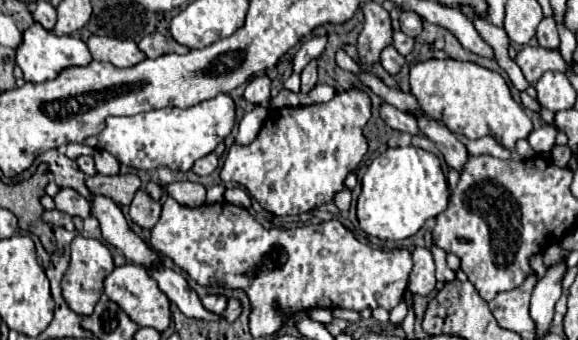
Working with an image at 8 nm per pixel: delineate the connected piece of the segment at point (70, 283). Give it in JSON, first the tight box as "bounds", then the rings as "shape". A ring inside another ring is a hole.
{"bounds":[61,236,115,316],"shape":[[[75,236],[71,242],[71,260],[69,260],[69,268],[61,280],[61,288],[63,288],[63,298],[69,304],[69,308],[79,314],[79,316],[89,316],[95,308],[95,304],[99,302],[101,294],[103,294],[103,280],[113,272],[115,264],[111,258],[111,252],[107,246],[103,246],[99,240],[95,238],[83,238],[83,236]]]}

